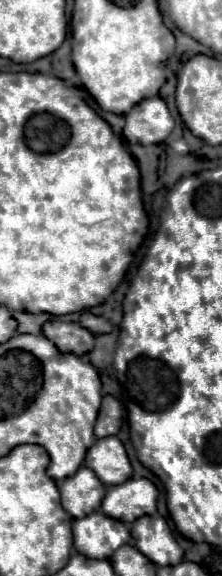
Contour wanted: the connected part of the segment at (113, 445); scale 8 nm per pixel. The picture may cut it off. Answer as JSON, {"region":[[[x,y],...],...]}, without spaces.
{"region":[[[107,436],[97,440],[91,446],[91,450],[87,450],[85,466],[91,466],[97,478],[107,486],[127,482],[133,472],[127,452],[117,436]]]}

